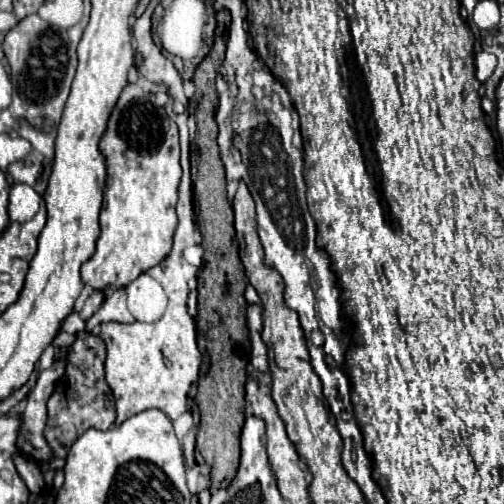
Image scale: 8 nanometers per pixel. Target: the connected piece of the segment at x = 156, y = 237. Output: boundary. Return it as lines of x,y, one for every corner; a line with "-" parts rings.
129,83
123,89
111,113
107,131
101,137
99,147
107,159
107,185
105,185
103,207
99,213
101,235
97,239
95,253
81,267
81,279
93,289
105,291
105,289
125,287
147,269
159,265
171,253
173,235
177,227
177,215
175,215
177,187
181,179
179,133
177,133
177,125
171,121
167,111
155,105
155,97
147,95
139,85

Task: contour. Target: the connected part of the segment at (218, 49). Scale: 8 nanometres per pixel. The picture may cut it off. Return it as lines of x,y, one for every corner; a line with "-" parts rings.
217,11
217,29
215,29
215,43
209,55
199,63
195,69
195,121
197,121
197,135
195,143
199,147
199,163
197,163
197,177
195,177
195,195
201,207
201,223
207,233
203,233
203,267
199,271
199,313
197,313
197,327
202,334
209,335
213,341
213,349
207,351
211,361
201,363
199,371
199,387
195,395
200,413
200,423
197,428
196,448
203,453
211,467
211,489
227,487
237,473
239,467
239,435
243,429
243,407
245,407
245,381
247,381
247,363
251,355
249,331
243,317
247,309
247,301
243,291
247,287
245,269
239,259
239,249
235,245
235,227
233,227
233,207
227,199
225,191
225,167
219,157
217,147
217,123
215,123
215,109
219,105
215,77
219,67
225,59
225,43
227,43
227,27
229,27
229,11

